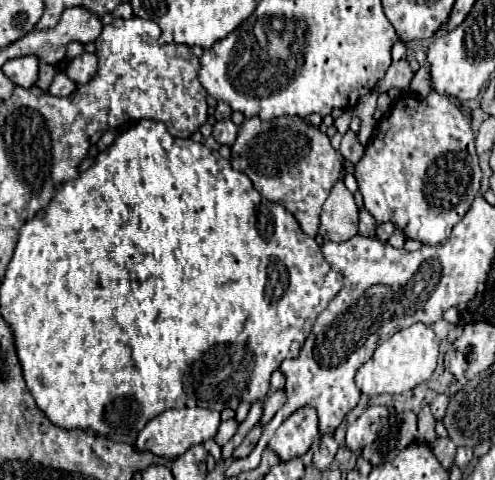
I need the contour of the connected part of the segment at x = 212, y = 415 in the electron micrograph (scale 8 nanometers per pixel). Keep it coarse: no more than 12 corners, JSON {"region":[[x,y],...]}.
{"region":[[172,408],[144,426],[136,450],[174,460],[214,438],[220,414]]}

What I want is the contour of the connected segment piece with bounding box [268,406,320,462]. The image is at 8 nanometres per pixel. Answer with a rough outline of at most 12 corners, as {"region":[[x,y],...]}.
{"region":[[302,406],[268,446],[286,462],[306,454],[318,434],[316,410]]}

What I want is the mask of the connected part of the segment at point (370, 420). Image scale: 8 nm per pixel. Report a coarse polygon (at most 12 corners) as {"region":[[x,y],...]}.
{"region":[[370,406],[346,430],[346,448],[362,450],[374,442],[386,406]]}

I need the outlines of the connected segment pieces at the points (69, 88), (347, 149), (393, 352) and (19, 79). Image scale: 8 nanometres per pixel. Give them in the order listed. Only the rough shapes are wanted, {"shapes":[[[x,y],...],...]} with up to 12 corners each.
{"shapes":[[[58,72],[50,86],[52,96],[68,96],[76,84]],[[348,130],[340,144],[340,154],[352,164],[362,158],[364,146],[356,132]],[[418,322],[358,368],[366,396],[404,394],[432,376],[438,338]],[[36,56],[12,58],[2,72],[16,86],[32,88],[38,78]]]}

